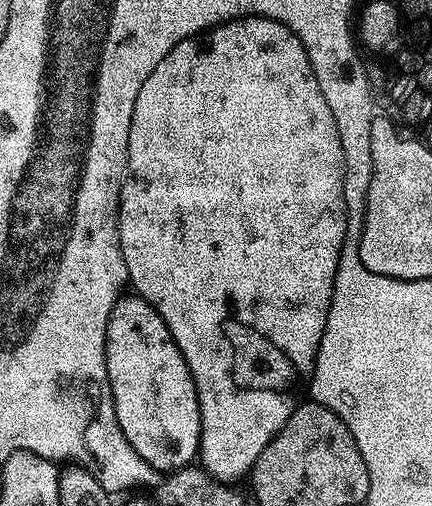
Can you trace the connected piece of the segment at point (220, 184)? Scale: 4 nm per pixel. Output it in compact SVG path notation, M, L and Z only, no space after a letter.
M258 16L235 18L231 22L222 22L221 25L214 26L211 30L204 30L201 34L194 34L191 38L181 40L181 44L177 44L173 48L173 52L169 52L169 56L165 56L165 60L161 60L161 64L157 64L157 68L153 68L149 80L145 80L145 84L141 84L141 92L137 92L137 104L133 104L133 120L129 124L128 175L123 179L123 191L119 197L119 243L125 260L130 289L135 289L132 291L138 297L146 300L161 316L161 320L165 320L181 356L185 356L185 364L189 368L189 372L193 376L193 384L197 388L197 400L201 412L197 458L202 469L206 470L216 482L235 484L238 483L238 478L246 479L250 475L251 465L257 460L257 456L261 456L261 452L265 452L265 448L273 440L276 432L283 427L285 420L289 420L289 416L301 401L299 393L302 390L304 393L305 387L311 381L311 373L315 371L317 348L321 344L321 336L325 332L325 324L329 316L329 304L333 300L333 284L337 276L339 253L347 235L347 205L343 191L343 172L343 153L341 152L341 136L337 136L337 120L333 120L333 112L329 109L329 103L325 101L325 95L321 92L321 84L313 72L313 64L301 44L301 40L297 40L297 36L293 32L289 32L289 28L285 28L285 24L272 18Z

